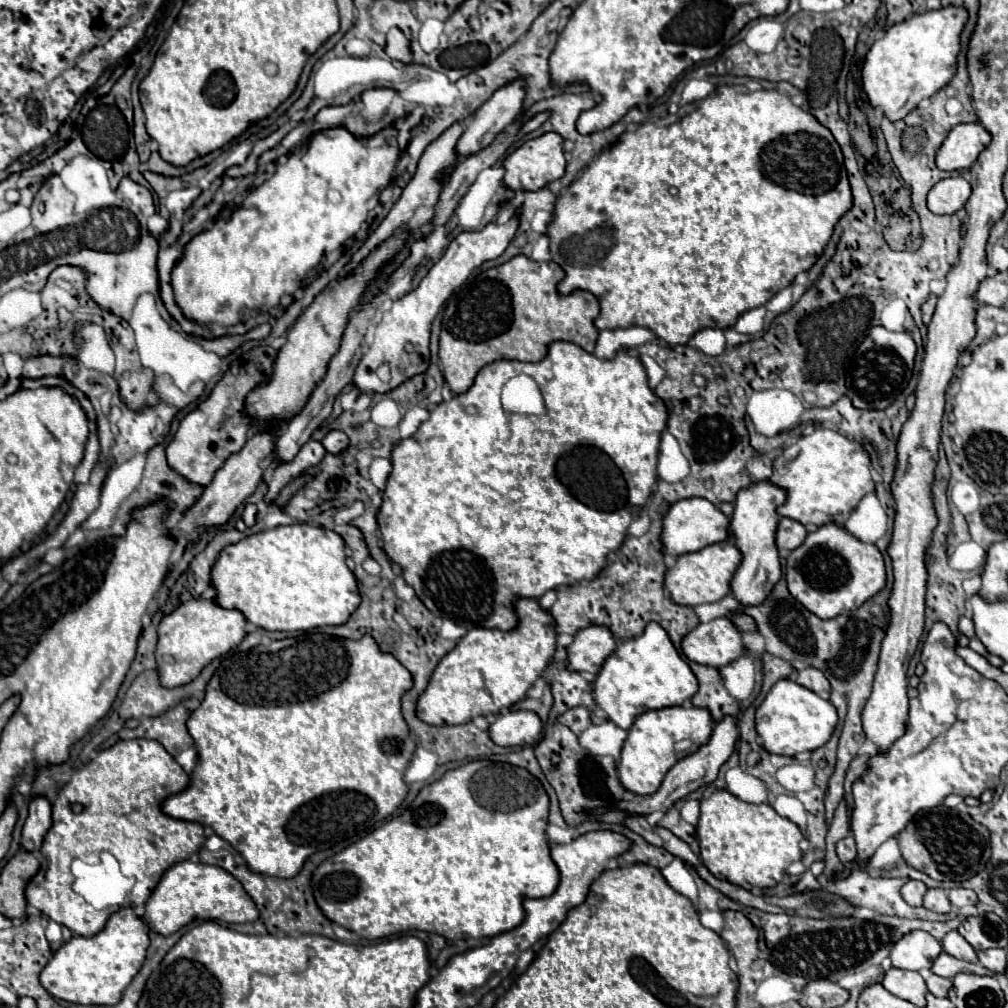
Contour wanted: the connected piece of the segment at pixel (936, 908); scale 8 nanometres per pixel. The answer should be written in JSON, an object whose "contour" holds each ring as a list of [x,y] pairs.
{"contour":[[[931,888],[925,892],[923,896],[923,906],[927,910],[933,910],[933,912],[939,912],[939,914],[947,914],[951,912],[951,902],[947,898],[947,892],[941,890],[941,888]]]}

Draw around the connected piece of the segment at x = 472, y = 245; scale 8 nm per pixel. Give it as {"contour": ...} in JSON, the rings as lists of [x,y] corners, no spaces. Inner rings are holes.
{"contour":[[[517,214],[511,216],[507,224],[491,222],[481,232],[461,232],[457,238],[451,240],[441,260],[433,264],[433,268],[427,272],[427,276],[421,280],[421,284],[415,290],[395,300],[391,308],[390,298],[383,302],[367,329],[365,340],[361,345],[363,358],[353,378],[353,384],[361,394],[387,394],[389,390],[401,386],[405,380],[427,370],[431,358],[429,334],[431,334],[433,318],[446,304],[449,296],[465,284],[475,268],[479,268],[487,260],[499,258],[505,252],[515,232],[517,232]],[[407,342],[413,344],[411,352],[405,352]],[[381,364],[389,364],[391,380],[387,384],[377,378],[377,368]]]}

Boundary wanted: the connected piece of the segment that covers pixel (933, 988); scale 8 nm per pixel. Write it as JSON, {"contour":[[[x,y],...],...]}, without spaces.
{"contour":[[[921,972],[921,974],[923,974],[923,978],[927,982],[927,988],[929,988],[929,992],[933,996],[947,996],[949,988],[953,986],[949,978],[941,978],[941,976],[933,974],[933,972]]]}

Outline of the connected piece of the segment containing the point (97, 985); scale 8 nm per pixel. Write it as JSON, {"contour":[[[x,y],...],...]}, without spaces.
{"contour":[[[121,908],[109,918],[99,934],[91,938],[73,936],[63,944],[53,960],[43,968],[41,984],[51,996],[73,1004],[117,1004],[123,990],[141,970],[147,948],[149,932],[145,922],[133,912],[133,908]]]}

